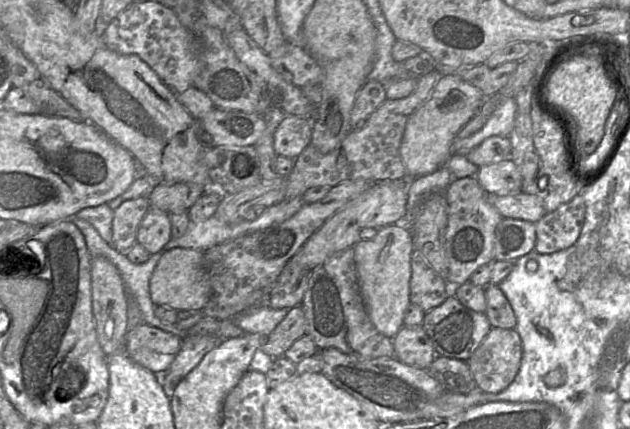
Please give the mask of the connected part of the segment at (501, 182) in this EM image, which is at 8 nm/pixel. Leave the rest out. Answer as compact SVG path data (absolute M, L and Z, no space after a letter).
M512 160L481 166L475 178L488 193L505 196L522 191L521 174Z

